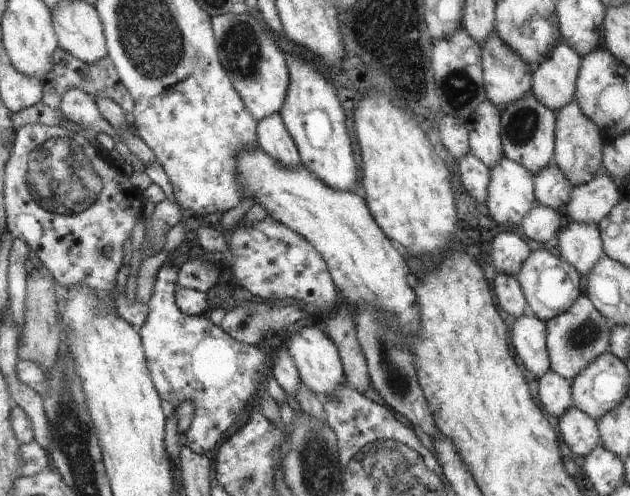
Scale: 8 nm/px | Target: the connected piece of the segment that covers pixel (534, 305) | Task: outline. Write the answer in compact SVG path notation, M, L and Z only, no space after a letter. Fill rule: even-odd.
M548 250L531 251L515 277L521 286L529 311L544 322L564 314L580 296L580 274L571 264Z

